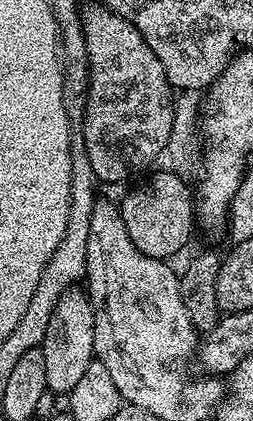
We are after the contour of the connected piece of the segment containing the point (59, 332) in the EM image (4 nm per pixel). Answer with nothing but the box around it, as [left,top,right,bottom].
[41,288,95,395]

